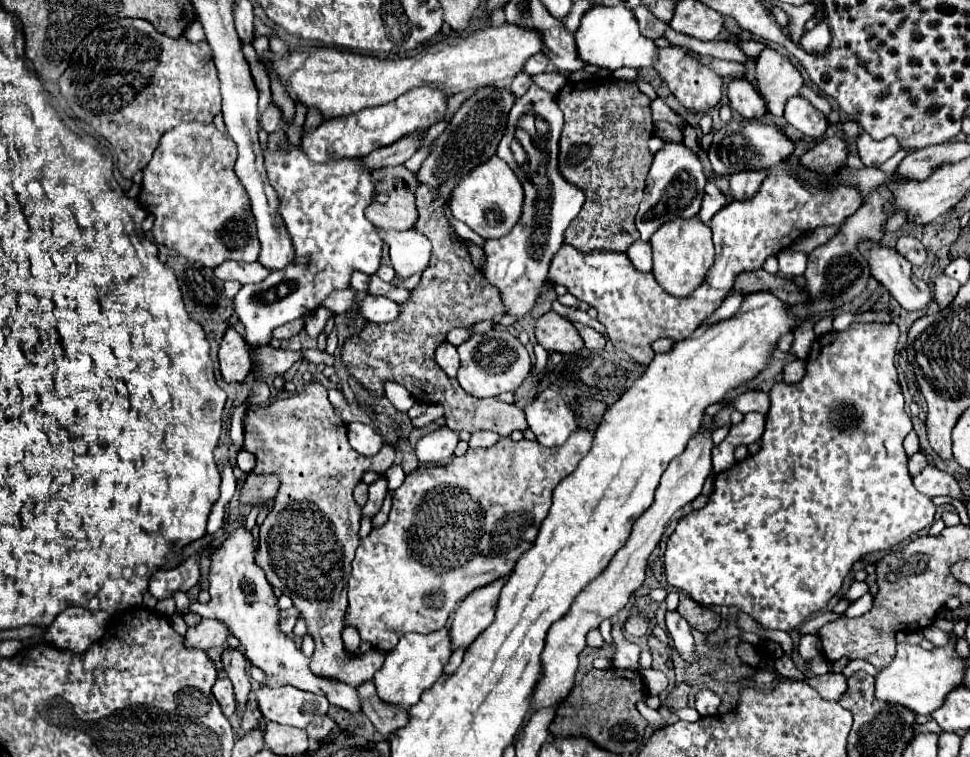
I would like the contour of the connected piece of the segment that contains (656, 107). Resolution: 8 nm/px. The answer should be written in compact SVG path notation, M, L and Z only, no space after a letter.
M656 98L652 102L652 116L654 116L654 122L670 122L672 126L680 126L682 132L686 128L686 120L680 114L676 114L674 110L670 110L660 98Z

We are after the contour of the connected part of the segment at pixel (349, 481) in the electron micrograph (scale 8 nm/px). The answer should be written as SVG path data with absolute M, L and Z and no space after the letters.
M308 382L300 392L292 394L292 396L288 396L288 398L284 398L284 400L274 400L274 402L268 404L268 406L250 408L246 416L248 416L248 420L246 420L246 430L244 430L244 450L252 452L252 454L256 456L256 468L254 468L254 472L256 472L256 474L274 474L274 476L280 478L280 490L278 490L278 494L276 494L274 508L272 508L272 512L266 516L266 520L264 520L262 526L260 526L260 548L258 548L258 552L256 552L254 562L258 562L258 566L262 566L262 570L264 570L264 574L266 574L266 580L268 580L272 586L280 588L286 596L292 598L294 606L300 610L300 616L306 620L308 632L312 634L312 638L314 638L314 642L316 642L316 650L314 650L314 654L312 654L312 658L310 658L310 660L312 660L312 662L310 662L310 668L314 670L314 674L320 674L320 676L326 676L326 678L338 678L338 680L342 680L342 682L346 682L346 684L350 684L350 686L356 688L356 686L360 686L362 682L372 680L374 672L384 664L386 654L382 654L380 650L374 650L374 648L370 648L370 650L364 652L364 654L362 654L362 652L354 652L354 654L352 654L352 652L346 650L346 646L344 646L344 642L342 642L344 616L346 616L346 608L348 608L348 598L346 598L346 592L348 592L348 576L350 576L350 572L352 572L352 558L354 558L354 552L356 552L358 542L360 542L360 540L358 540L358 530L360 530L360 518L362 518L362 514L360 514L362 508L354 502L352 490L354 490L354 486L362 480L364 472L384 474L388 468L392 466L392 462L394 462L394 458L396 458L396 452L394 452L394 448L388 446L388 444L384 444L382 450L374 454L374 456L364 456L364 454L358 454L356 450L352 450L350 444L348 444L348 438L346 438L346 424L336 416L332 404L328 402L328 390L326 390L322 384L318 384L318 382Z

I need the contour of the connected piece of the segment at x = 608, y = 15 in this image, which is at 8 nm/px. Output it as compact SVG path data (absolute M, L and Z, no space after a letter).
M594 6L594 8L586 10L578 30L574 32L574 40L576 40L578 58L582 58L582 62L598 66L598 68L616 70L616 68L628 66L628 68L638 70L638 68L652 66L654 60L658 58L656 44L640 34L634 14L622 6L616 6L616 8Z

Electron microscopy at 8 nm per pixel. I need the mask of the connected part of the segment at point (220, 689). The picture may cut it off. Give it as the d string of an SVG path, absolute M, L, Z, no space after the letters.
M226 676L218 678L216 684L212 686L212 694L216 696L216 700L218 700L218 704L220 704L222 712L224 712L224 716L230 718L230 716L234 714L234 710L236 710L236 700L234 700L232 682L230 682Z

